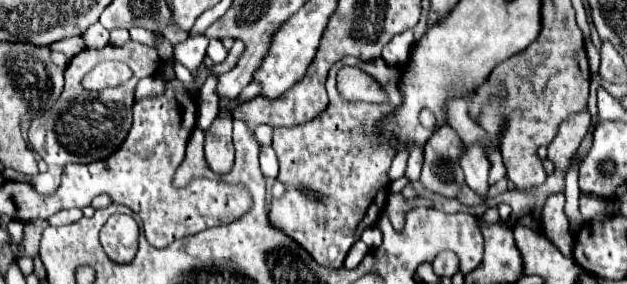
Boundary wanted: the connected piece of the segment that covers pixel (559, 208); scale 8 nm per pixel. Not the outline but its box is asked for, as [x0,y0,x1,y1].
[541,194,573,258]

